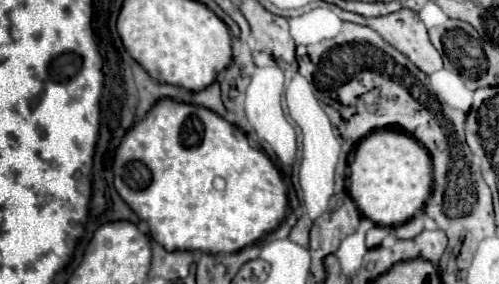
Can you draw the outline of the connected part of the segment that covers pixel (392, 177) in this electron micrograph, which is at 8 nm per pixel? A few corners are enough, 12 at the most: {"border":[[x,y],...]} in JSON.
{"border":[[405,132],[357,144],[349,194],[401,226],[431,194],[431,156]]}

